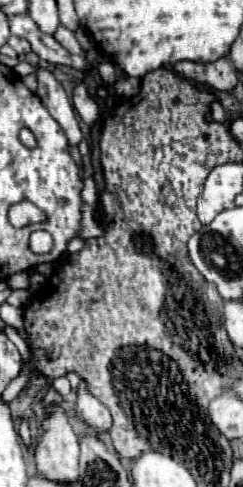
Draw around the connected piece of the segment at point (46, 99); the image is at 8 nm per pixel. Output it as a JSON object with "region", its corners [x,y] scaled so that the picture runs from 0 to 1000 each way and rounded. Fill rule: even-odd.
{"region":[[[144,136],[136,152],[152,156],[152,172],[160,172],[152,197],[169,201],[185,222],[210,230],[210,238],[259,259],[259,267],[284,283],[284,296],[325,296],[333,292],[333,267],[325,267],[300,218],[267,193],[259,177],[235,168],[235,160],[193,140]]]}

